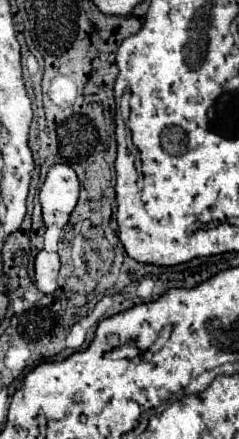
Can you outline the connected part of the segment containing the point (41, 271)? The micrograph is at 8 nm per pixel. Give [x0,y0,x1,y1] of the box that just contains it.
[35,250,59,294]

